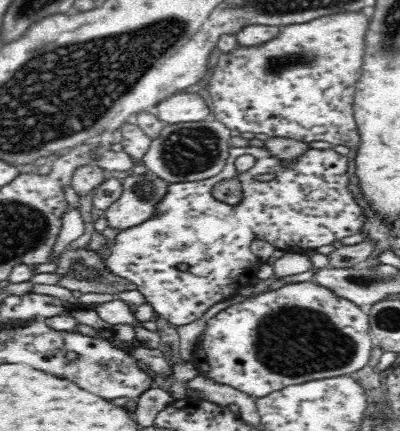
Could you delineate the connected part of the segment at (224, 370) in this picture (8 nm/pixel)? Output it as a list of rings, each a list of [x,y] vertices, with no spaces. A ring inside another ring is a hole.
[[[309,280],[264,290],[216,313],[206,321],[191,362],[198,374],[256,398],[292,384],[355,374],[368,364],[372,345],[366,309]]]

